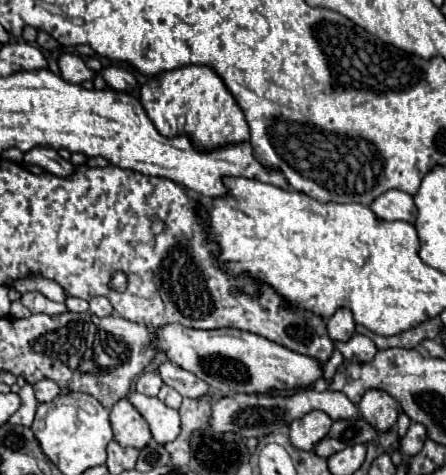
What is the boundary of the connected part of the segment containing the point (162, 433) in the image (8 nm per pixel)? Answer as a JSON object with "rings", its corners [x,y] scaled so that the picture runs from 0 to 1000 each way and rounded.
{"rings":[[[298,825],[289,834],[289,846],[330,884],[339,914],[357,935],[374,935],[374,931],[397,922],[397,914],[401,914],[401,872],[397,872],[397,863],[374,859],[357,838],[321,834],[312,825]]]}

